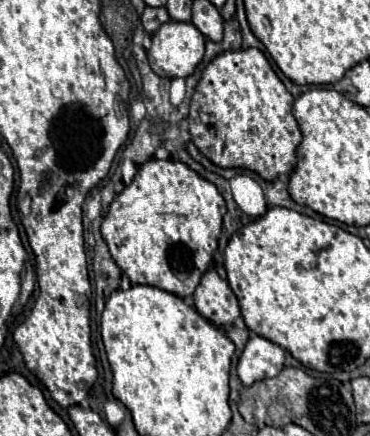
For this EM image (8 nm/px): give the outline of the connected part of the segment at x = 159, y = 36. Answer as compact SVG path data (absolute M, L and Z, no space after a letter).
M169 21L151 37L149 63L151 69L167 79L189 77L201 63L205 53L205 37L191 23Z

